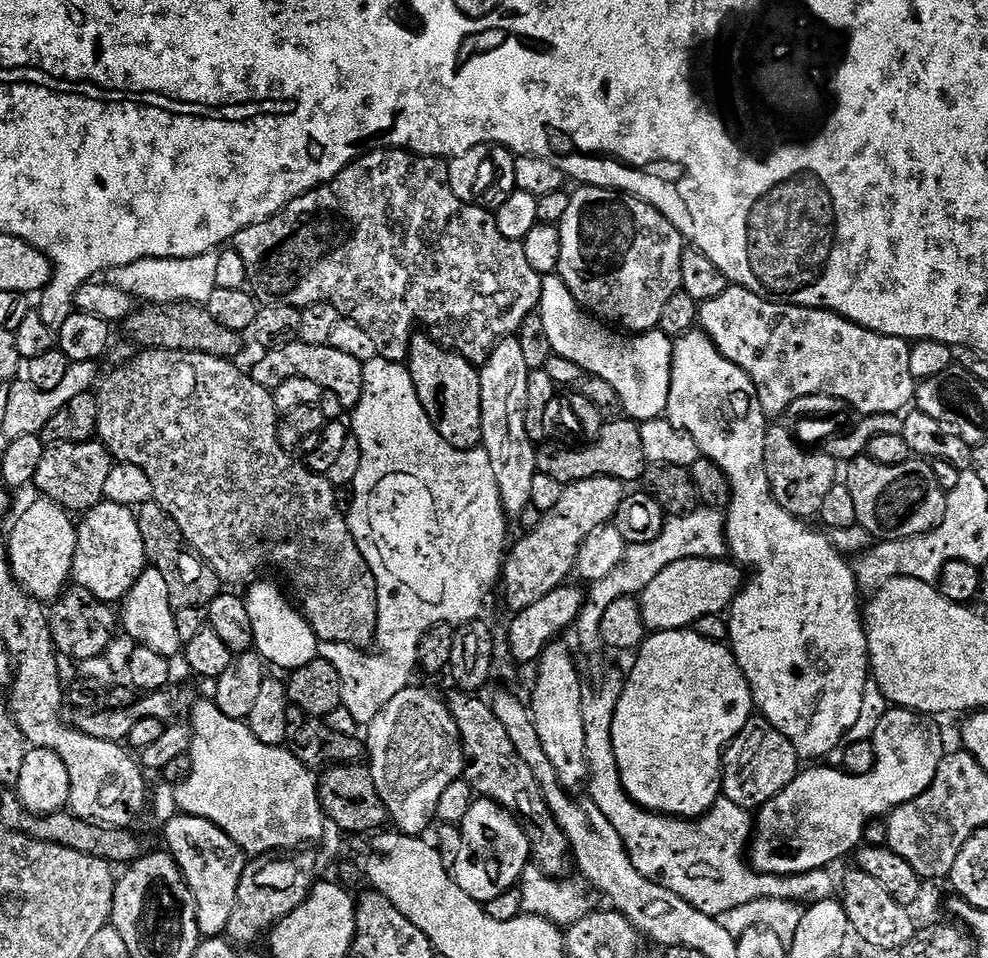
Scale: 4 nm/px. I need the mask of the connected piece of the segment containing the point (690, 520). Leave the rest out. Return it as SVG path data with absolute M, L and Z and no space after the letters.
M701 506L696 511L681 516L668 516L656 541L627 545L619 566L610 570L606 578L595 581L587 589L584 608L574 625L574 633L576 632L577 638L580 639L581 646L588 652L601 650L602 616L609 609L610 604L623 596L635 597L643 592L646 586L650 586L650 582L654 582L656 575L666 570L666 566L686 558L718 560L727 552L726 516L721 509Z

